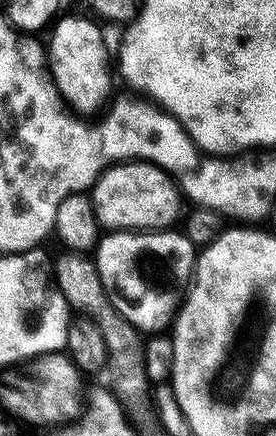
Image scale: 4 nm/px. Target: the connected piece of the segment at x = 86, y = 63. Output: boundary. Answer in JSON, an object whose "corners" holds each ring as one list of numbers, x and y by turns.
{"corners":[[58,16,48,30,48,33,50,32,49,45,47,41,49,73,53,77,53,85,61,94,62,101,78,114,90,115,89,113,95,112,97,108,100,110,114,92,113,77,109,74,109,49,105,46,104,35,101,34,102,26,92,16,65,16]]}

